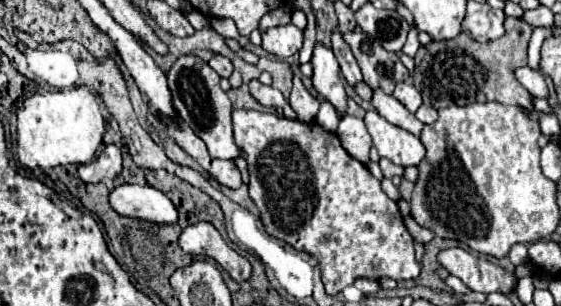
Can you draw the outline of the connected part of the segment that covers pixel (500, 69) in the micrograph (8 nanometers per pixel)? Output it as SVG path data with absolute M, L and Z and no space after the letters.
M507 17L505 29L507 31L503 37L485 45L475 43L475 39L471 39L467 33L461 33L451 41L431 41L429 45L421 47L415 57L413 85L423 95L423 103L435 109L487 101L531 107L529 91L523 89L523 85L513 75L517 67L527 65L527 43L531 37L531 27L523 23L523 19Z

